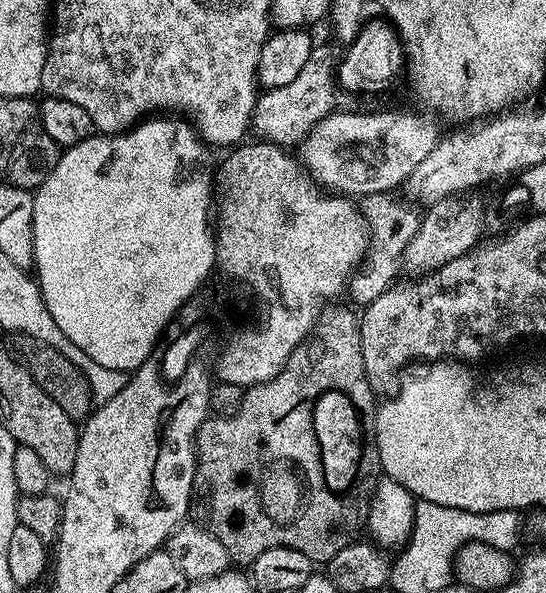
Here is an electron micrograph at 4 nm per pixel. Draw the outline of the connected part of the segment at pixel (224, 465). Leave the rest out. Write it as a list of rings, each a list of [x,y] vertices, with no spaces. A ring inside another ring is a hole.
[[[339,305],[328,306],[319,316],[315,330],[311,332],[306,341],[299,344],[298,349],[291,354],[289,361],[281,369],[281,373],[277,373],[277,377],[264,383],[258,383],[256,387],[246,388],[243,391],[240,407],[234,416],[231,418],[209,417],[195,435],[193,507],[196,512],[199,510],[200,517],[198,516],[198,518],[201,520],[202,526],[206,527],[209,533],[213,533],[213,537],[217,537],[217,541],[221,541],[221,545],[225,545],[228,560],[232,564],[250,565],[257,557],[261,557],[261,553],[265,553],[265,549],[288,547],[305,553],[305,557],[309,557],[312,564],[323,565],[328,559],[337,557],[337,553],[341,553],[341,549],[356,542],[357,536],[345,531],[345,529],[351,529],[351,525],[349,527],[345,527],[345,525],[327,527],[329,519],[325,517],[325,513],[333,511],[333,507],[331,507],[333,501],[323,499],[323,497],[309,497],[309,493],[307,493],[307,497],[299,497],[299,477],[281,477],[283,473],[287,475],[287,467],[289,467],[287,463],[279,463],[279,465],[263,463],[263,457],[257,457],[257,453],[263,453],[263,443],[255,441],[255,437],[257,437],[255,427],[259,427],[259,423],[265,425],[265,421],[269,421],[269,415],[271,415],[269,411],[273,411],[275,403],[277,403],[273,393],[281,383],[285,383],[285,379],[293,381],[293,385],[287,387],[287,393],[291,389],[299,397],[305,395],[303,391],[299,391],[301,385],[305,385],[305,383],[311,385],[311,391],[307,395],[313,395],[323,387],[337,385],[338,392],[348,394],[354,405],[361,405],[365,409],[369,409],[369,405],[377,405],[377,395],[371,390],[371,383],[367,379],[365,361],[361,353],[360,316],[356,312],[354,315],[347,307],[335,306]],[[319,507],[325,507],[325,513],[321,513]]]

